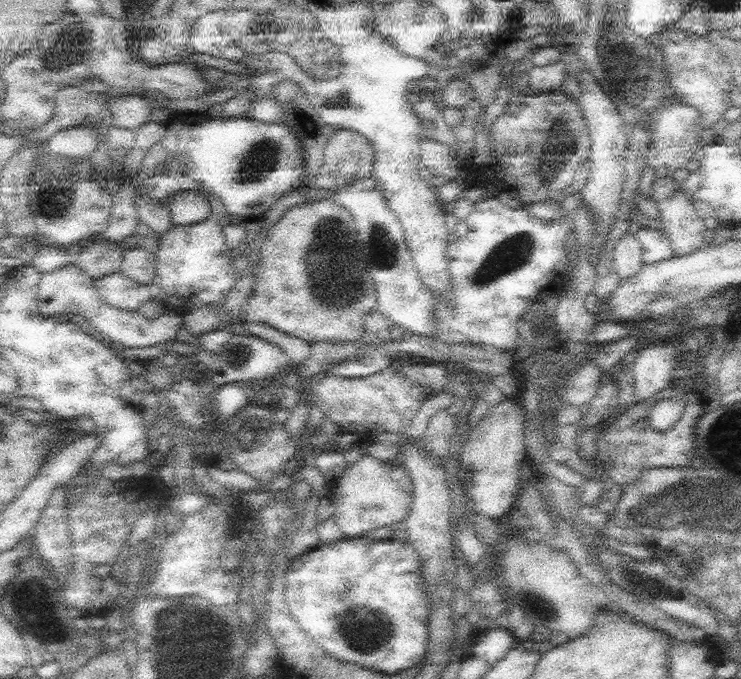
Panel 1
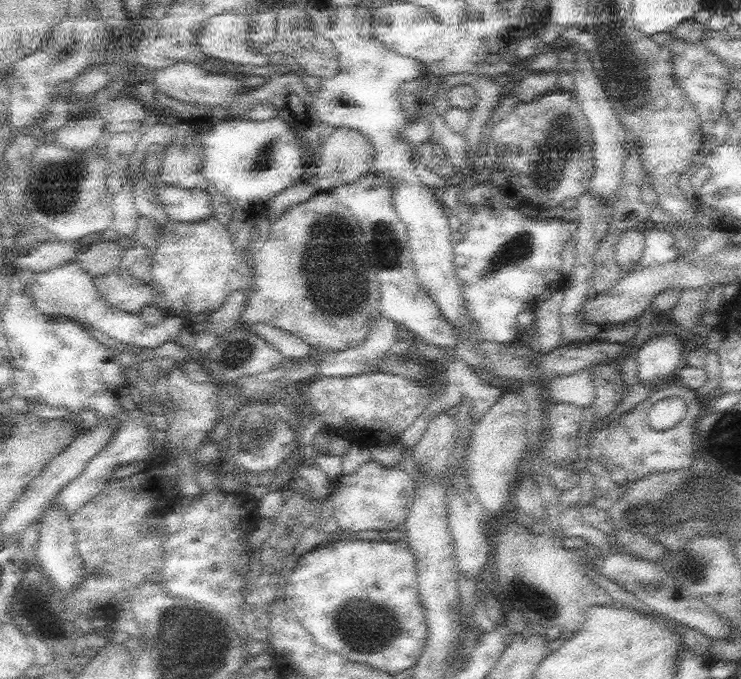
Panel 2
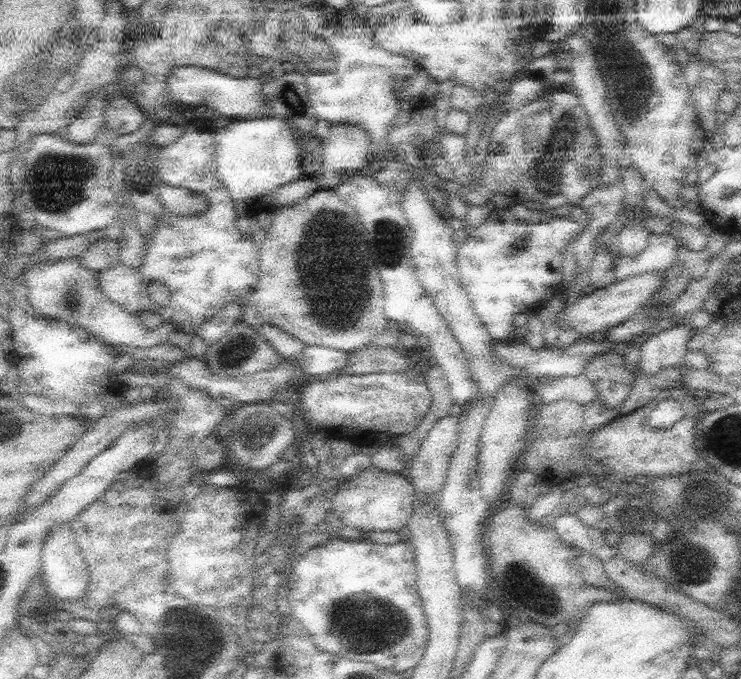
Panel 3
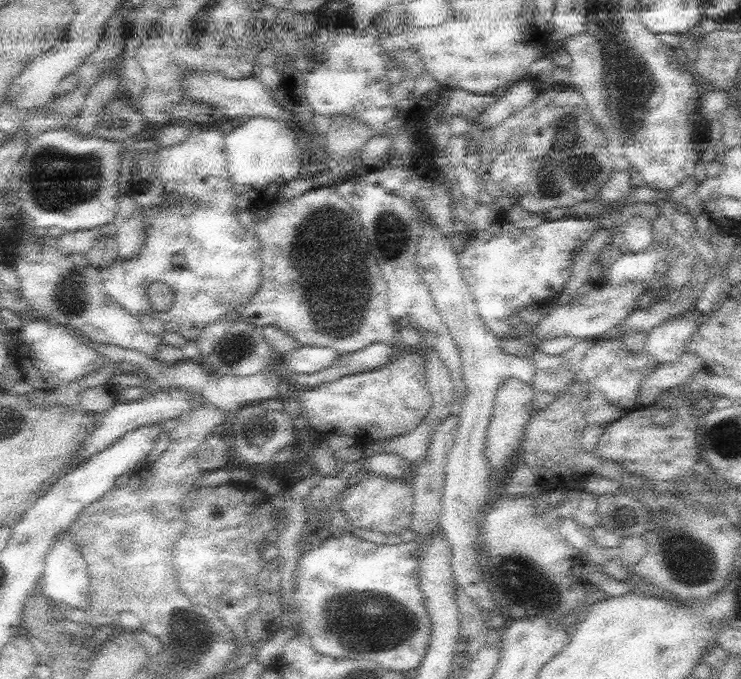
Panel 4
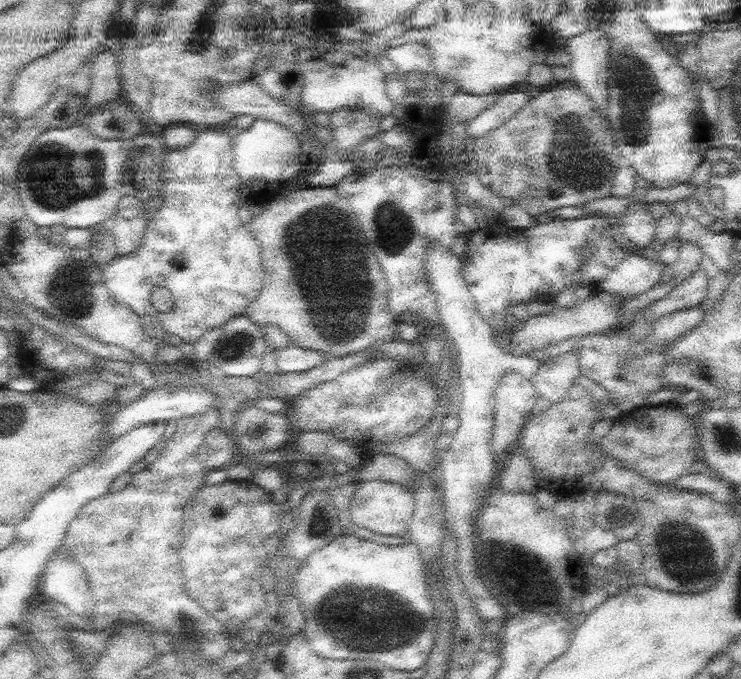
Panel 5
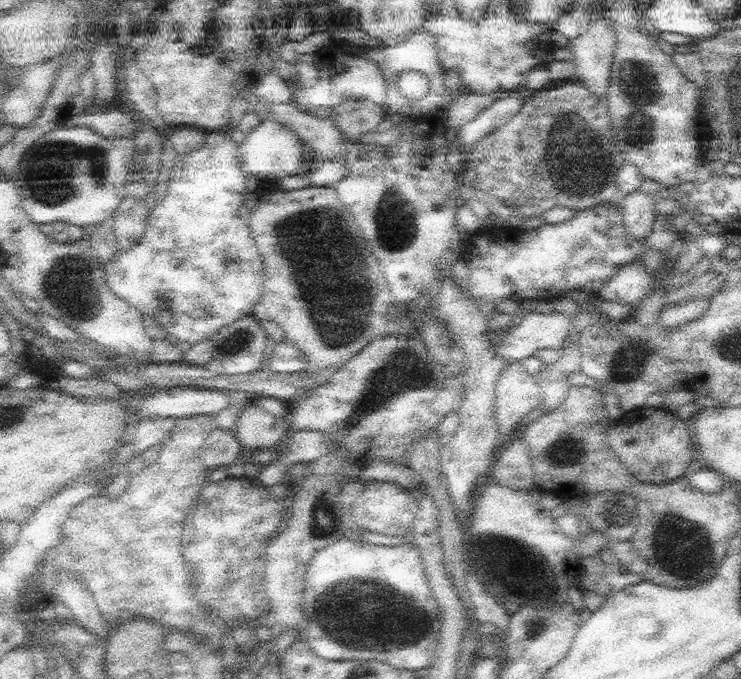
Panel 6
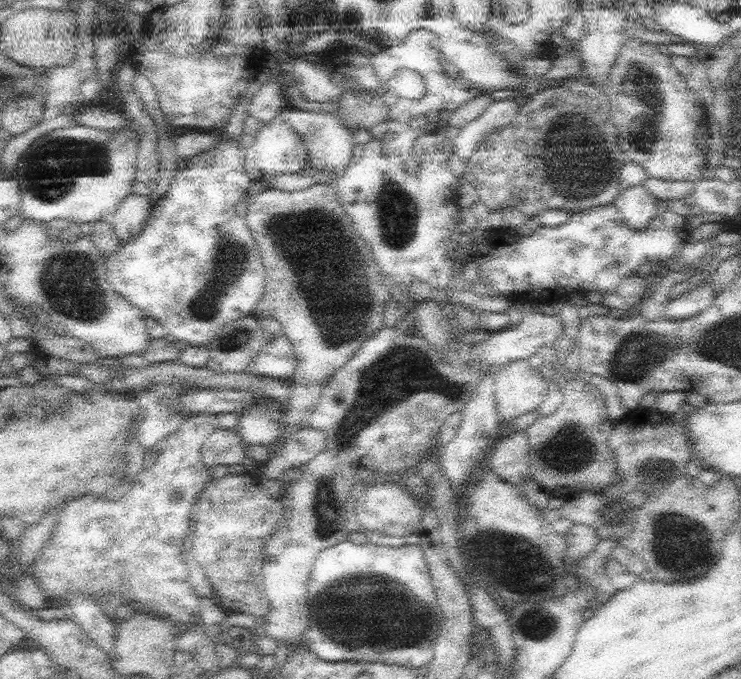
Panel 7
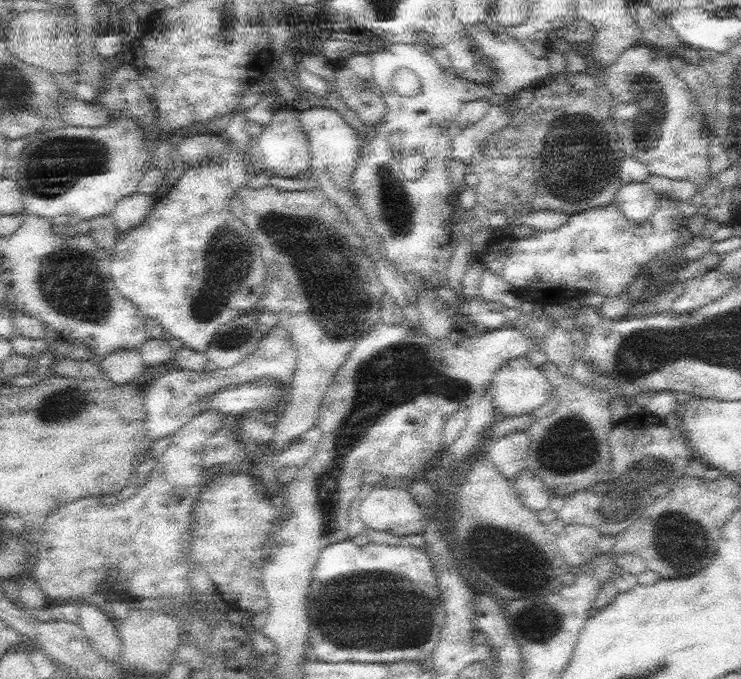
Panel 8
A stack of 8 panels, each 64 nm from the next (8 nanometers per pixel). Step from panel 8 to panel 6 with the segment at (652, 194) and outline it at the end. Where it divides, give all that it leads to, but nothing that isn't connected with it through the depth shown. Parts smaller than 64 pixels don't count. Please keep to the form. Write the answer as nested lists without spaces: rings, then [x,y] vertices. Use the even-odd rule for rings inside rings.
[[[639,188],[619,202],[624,228],[634,236],[634,240],[648,240],[652,234],[657,217],[654,203],[651,193],[642,192]]]

